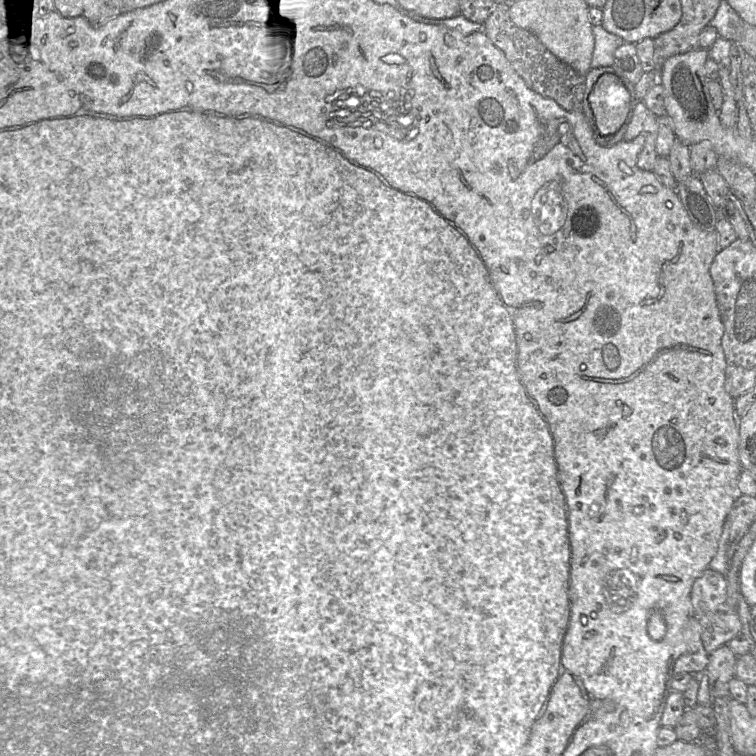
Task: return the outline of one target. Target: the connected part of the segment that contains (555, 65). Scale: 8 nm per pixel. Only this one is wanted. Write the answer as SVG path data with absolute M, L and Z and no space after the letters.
M496 2L495 8L482 28L492 43L499 48L525 81L526 85L543 97L555 100L570 112L583 112L586 75L582 75L550 52L537 36L516 26L509 17L511 3Z

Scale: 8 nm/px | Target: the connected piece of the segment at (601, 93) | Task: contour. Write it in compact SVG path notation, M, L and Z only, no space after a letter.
M605 73L599 77L588 101L597 129L603 135L615 134L630 110L630 92L615 73Z

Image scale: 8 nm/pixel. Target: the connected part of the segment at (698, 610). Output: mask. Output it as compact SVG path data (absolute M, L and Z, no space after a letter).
M710 568L706 569L693 583L691 590L692 617L701 627L701 641L709 654L741 633L741 621L737 607L730 606L727 593L727 578Z

